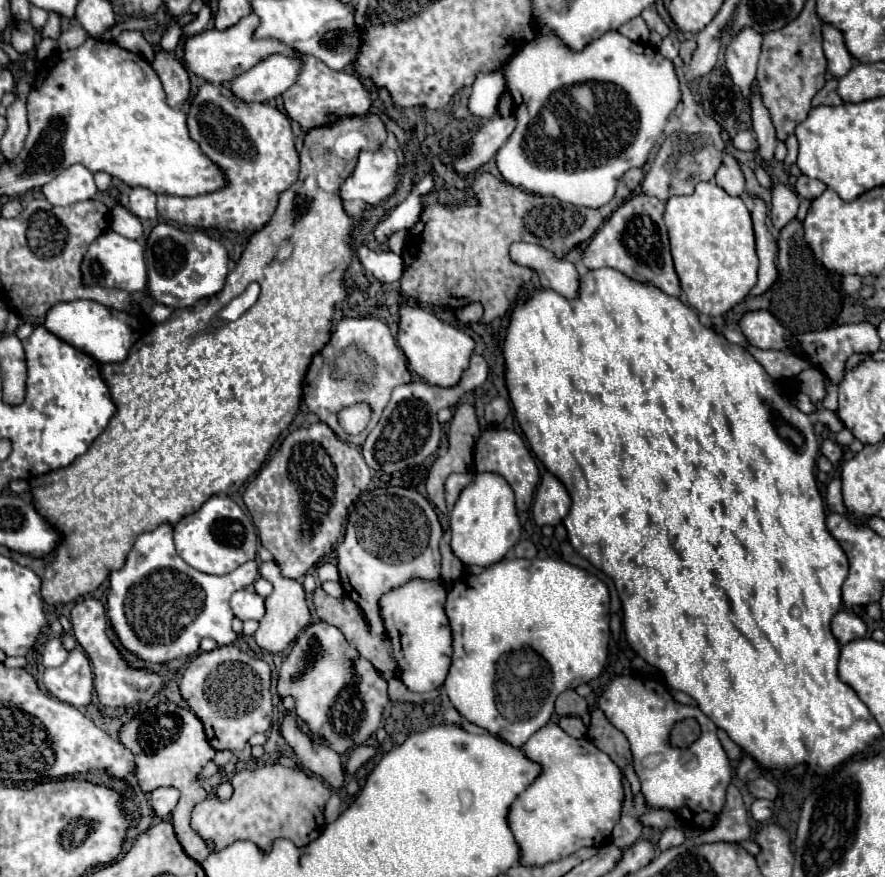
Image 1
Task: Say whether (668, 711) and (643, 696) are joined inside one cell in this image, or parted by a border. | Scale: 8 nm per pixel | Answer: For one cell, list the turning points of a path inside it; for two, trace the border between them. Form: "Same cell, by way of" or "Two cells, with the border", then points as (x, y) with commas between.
Same cell, by way of (669, 705)

